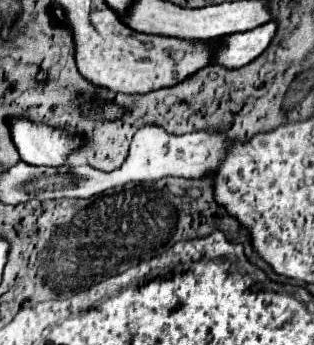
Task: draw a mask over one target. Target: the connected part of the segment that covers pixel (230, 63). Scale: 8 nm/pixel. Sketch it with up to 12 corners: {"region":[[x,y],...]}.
{"region":[[276,22],[224,36],[214,64],[242,68],[268,48]]}

